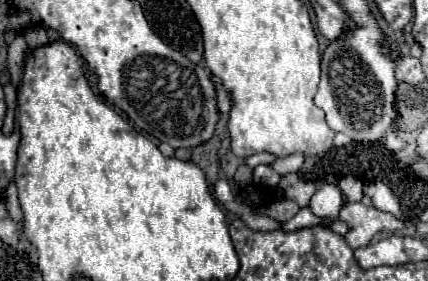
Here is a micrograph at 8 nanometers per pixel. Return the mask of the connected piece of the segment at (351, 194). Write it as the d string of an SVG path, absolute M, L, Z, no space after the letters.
M353 176L341 178L341 182L339 182L339 188L341 188L341 192L345 194L345 198L347 198L349 202L359 202L359 200L361 200L361 196L363 196L361 182L359 182L357 178L353 178Z

